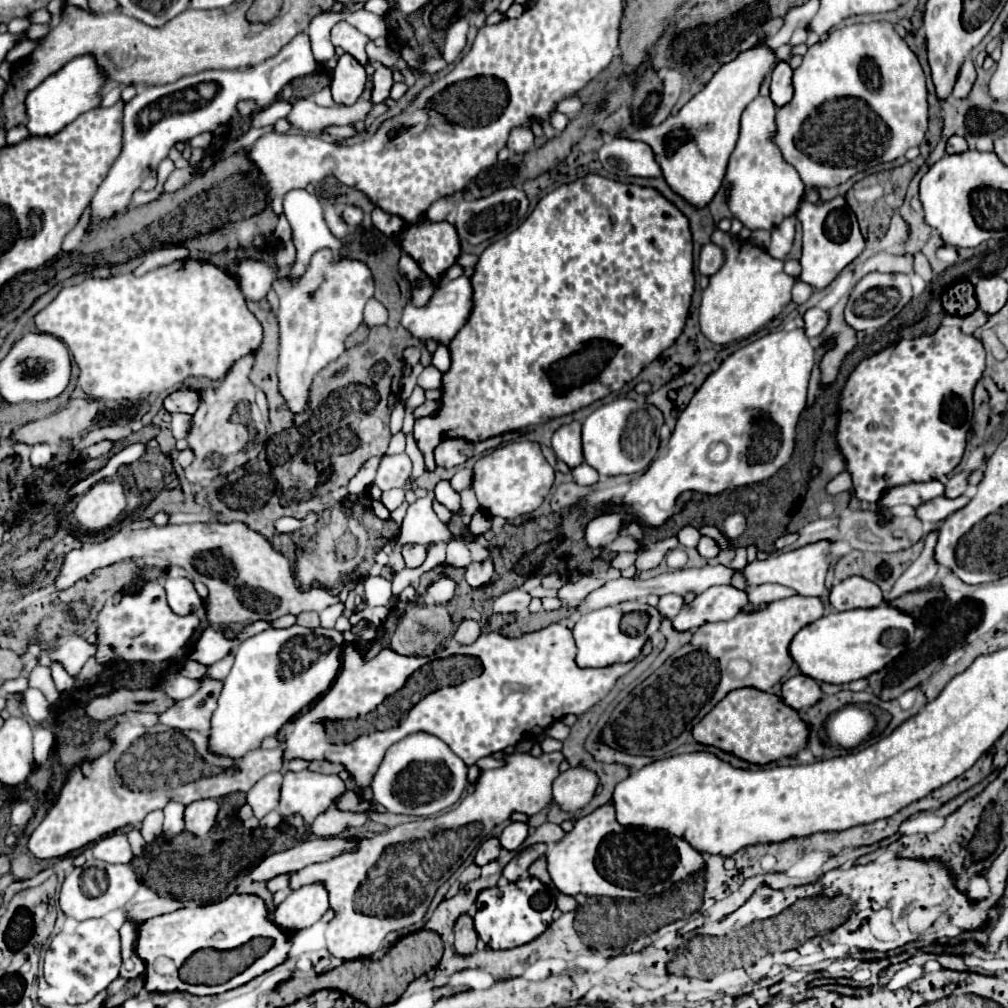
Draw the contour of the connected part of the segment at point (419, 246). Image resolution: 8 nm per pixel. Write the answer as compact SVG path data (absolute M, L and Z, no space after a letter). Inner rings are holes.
M374 207L374 211L372 211L372 223L374 223L374 227L380 233L384 233L388 237L396 237L398 241L402 241L404 253L408 253L412 259L418 261L418 265L422 267L422 271L428 277L432 277L434 285L440 281L442 273L450 265L456 263L456 257L460 255L460 241L456 237L456 229L452 229L452 225L446 223L446 221L434 223L428 217L420 217L416 223L406 223L402 217L390 215L390 213L382 211L380 207Z

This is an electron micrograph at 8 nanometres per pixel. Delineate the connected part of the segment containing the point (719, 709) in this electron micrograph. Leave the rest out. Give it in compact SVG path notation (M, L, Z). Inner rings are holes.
M744 687L728 693L696 727L694 739L704 745L714 745L722 751L734 753L736 757L766 765L784 757L792 757L802 751L808 743L810 727L800 719L798 711L788 707L778 695L758 691L754 687Z

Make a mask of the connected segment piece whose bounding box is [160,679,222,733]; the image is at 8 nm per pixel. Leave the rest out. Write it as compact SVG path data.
M206 679L202 689L184 701L176 701L174 707L160 715L160 723L174 729L194 729L208 733L210 717L216 709L216 699L220 695L222 681Z

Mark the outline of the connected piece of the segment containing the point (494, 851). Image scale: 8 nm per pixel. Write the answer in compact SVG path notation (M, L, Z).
M496 839L484 841L484 845L480 845L480 849L476 853L476 865L482 867L482 865L494 861L498 857L498 853L500 853L500 843Z

